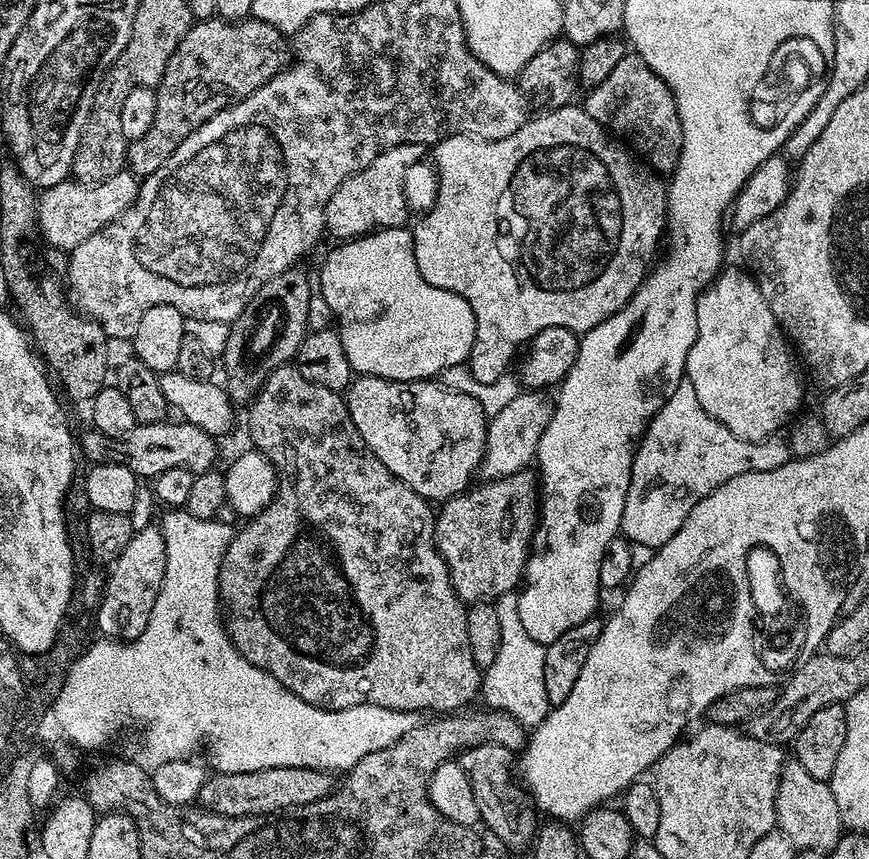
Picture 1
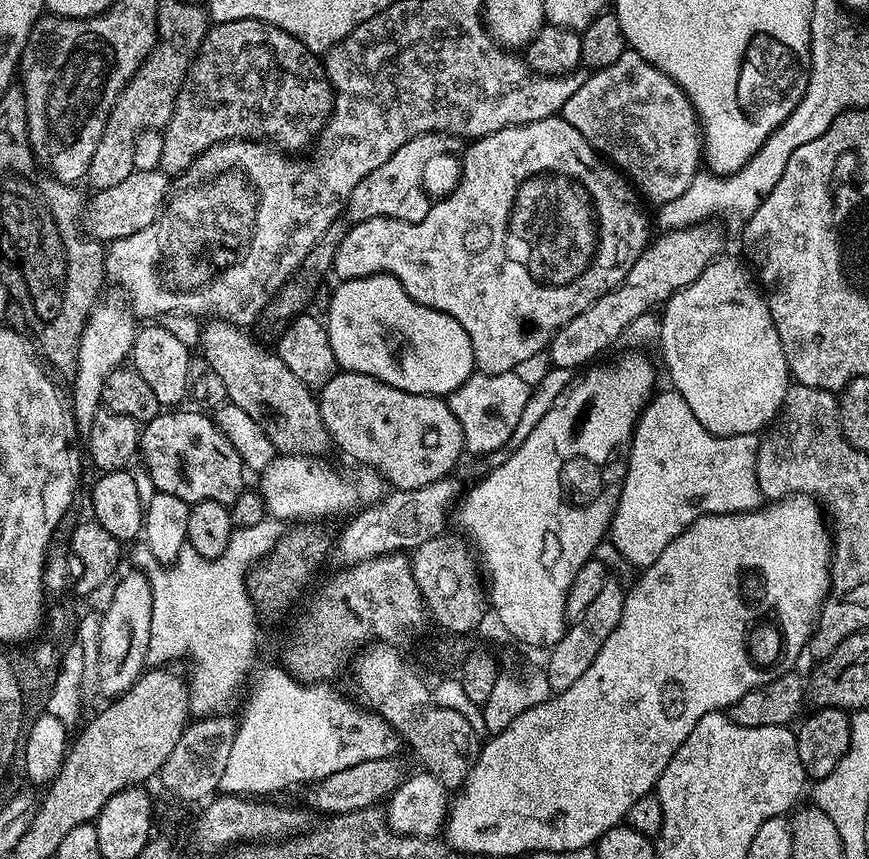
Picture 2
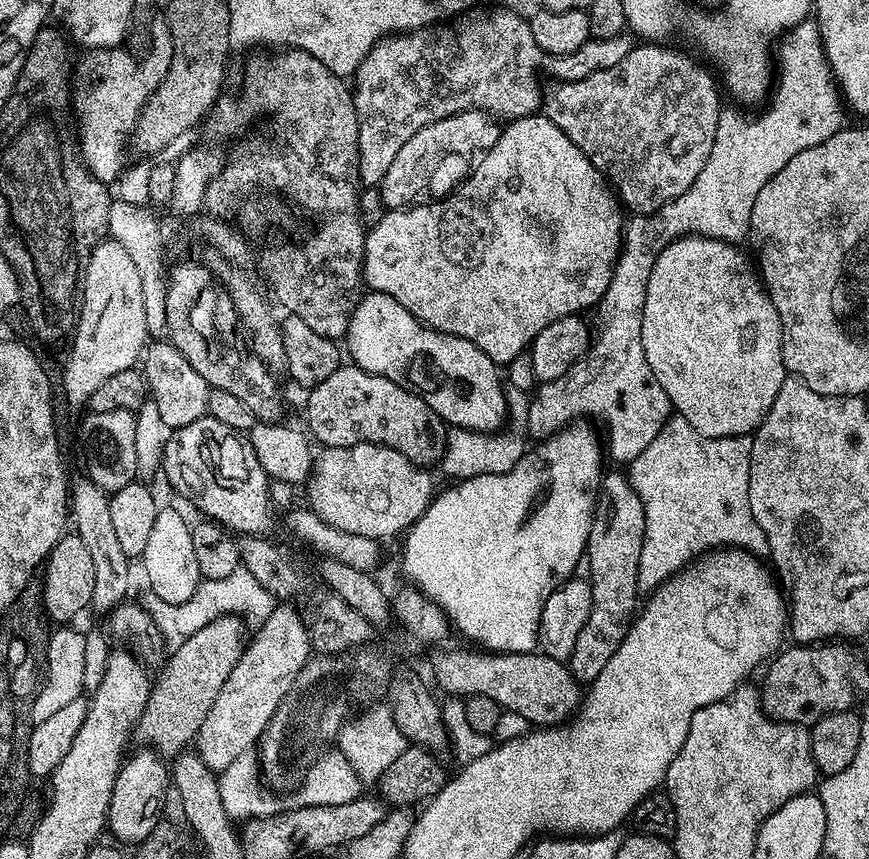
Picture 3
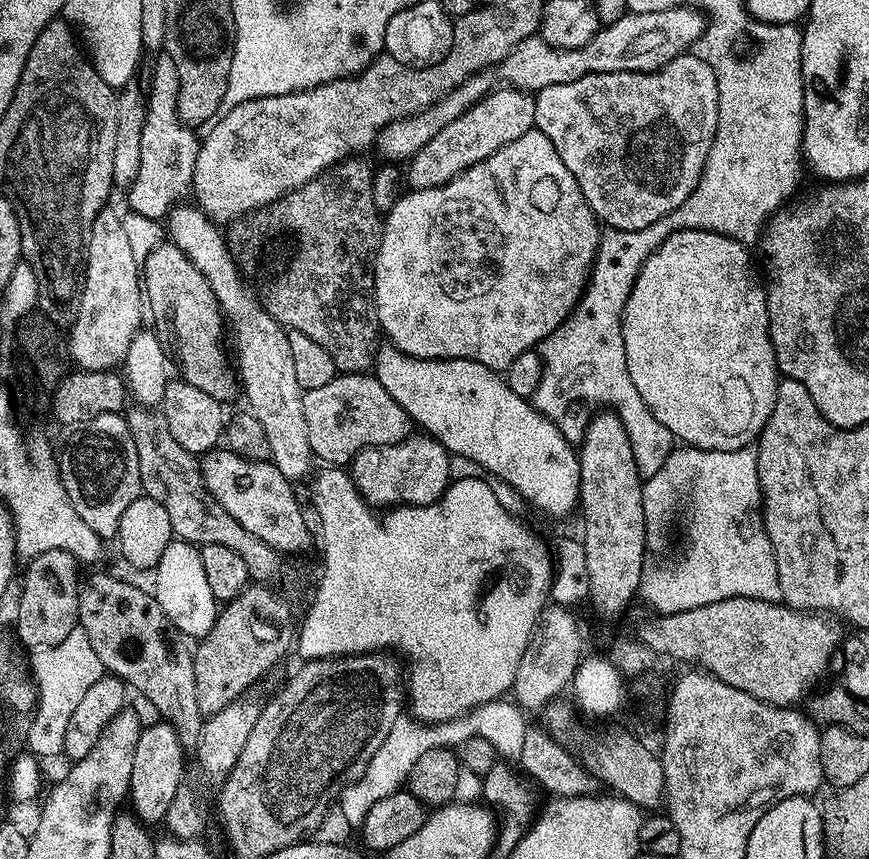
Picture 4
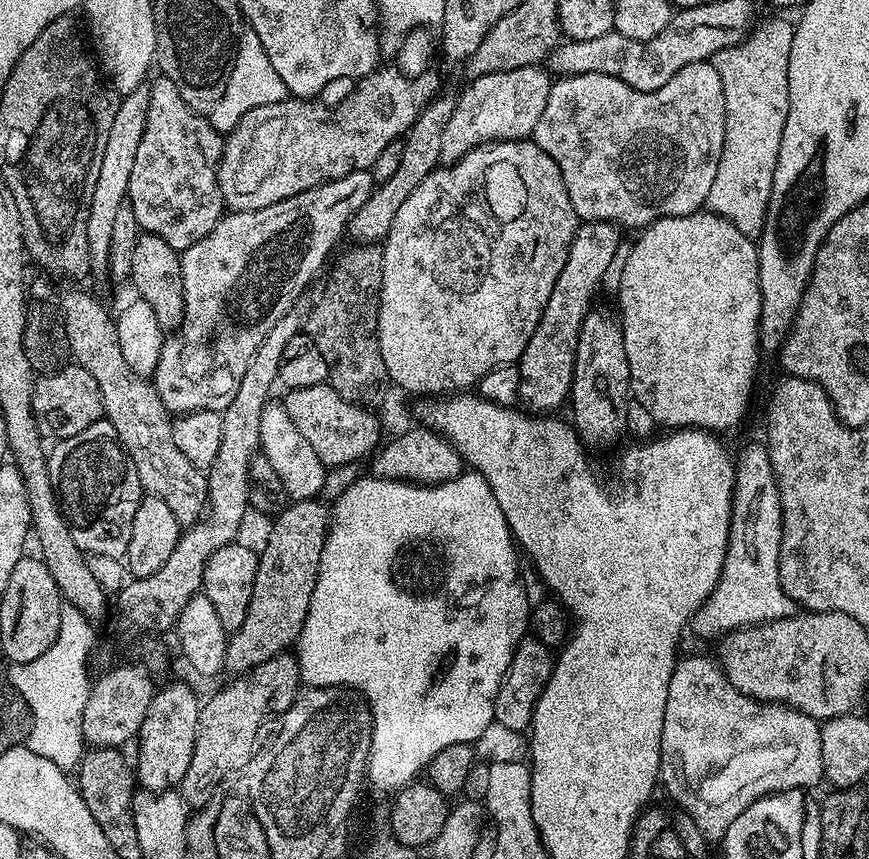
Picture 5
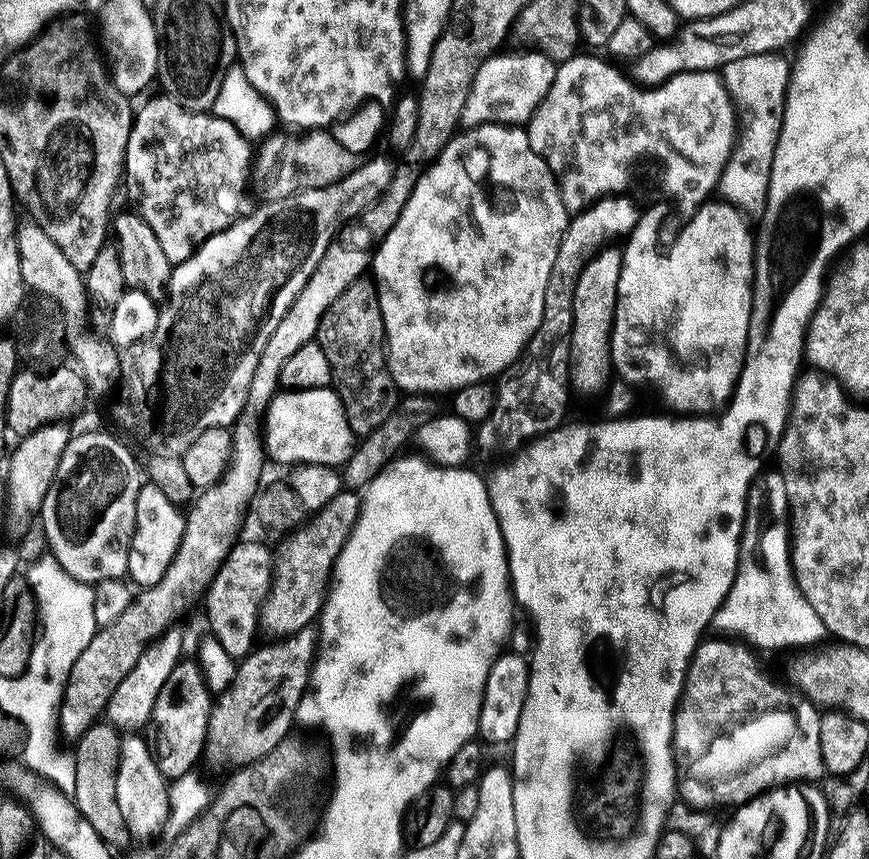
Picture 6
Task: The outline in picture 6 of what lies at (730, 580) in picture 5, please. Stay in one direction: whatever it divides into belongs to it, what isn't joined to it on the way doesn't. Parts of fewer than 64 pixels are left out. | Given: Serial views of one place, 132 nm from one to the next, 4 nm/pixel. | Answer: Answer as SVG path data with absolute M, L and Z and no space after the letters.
M779 470L767 472L762 476L764 484L757 483L748 493L748 511L744 518L744 535L740 538L736 577L722 606L714 614L712 624L724 631L721 633L743 638L757 649L796 648L799 644L812 644L822 639L826 636L826 629L822 618L814 614L814 606L806 602L792 574L784 473Z

